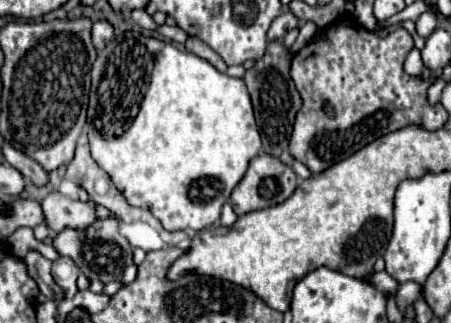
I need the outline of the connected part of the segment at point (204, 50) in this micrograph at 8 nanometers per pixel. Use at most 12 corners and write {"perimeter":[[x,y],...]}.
{"perimeter":[[189,37],[185,47],[189,53],[209,61],[221,73],[227,65],[209,45],[197,37]]}

